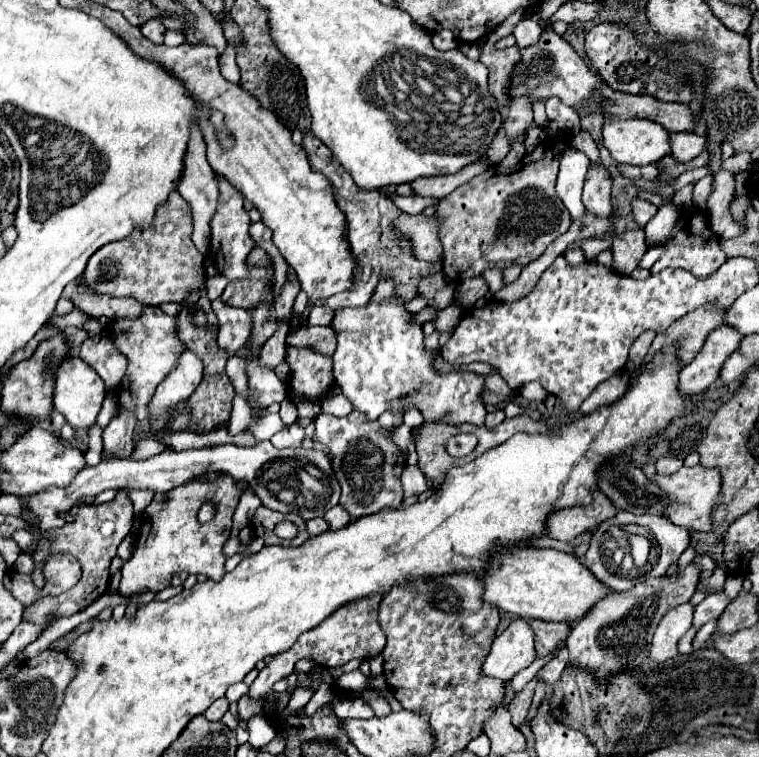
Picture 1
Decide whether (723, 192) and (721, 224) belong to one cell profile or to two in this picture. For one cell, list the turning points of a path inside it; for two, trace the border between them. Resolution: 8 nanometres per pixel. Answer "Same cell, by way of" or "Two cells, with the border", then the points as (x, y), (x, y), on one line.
Same cell, by way of (718, 210)

